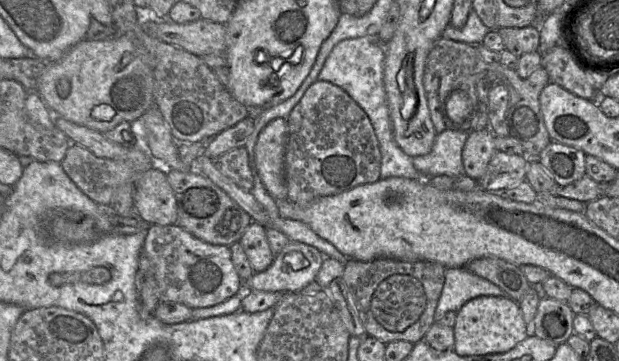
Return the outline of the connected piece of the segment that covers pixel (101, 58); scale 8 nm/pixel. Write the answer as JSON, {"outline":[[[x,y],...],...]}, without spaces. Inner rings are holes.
{"outline":[[[116,35],[105,40],[82,40],[56,62],[46,62],[38,80],[37,92],[46,106],[63,118],[105,133],[122,122],[132,122],[140,118],[154,105],[154,59],[142,46],[136,46],[124,35]],[[66,78],[70,83],[70,92],[61,98],[57,92],[59,81]]]}

